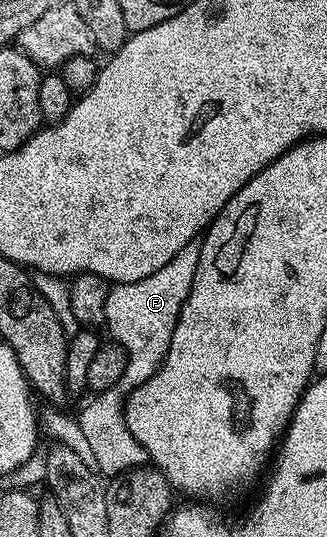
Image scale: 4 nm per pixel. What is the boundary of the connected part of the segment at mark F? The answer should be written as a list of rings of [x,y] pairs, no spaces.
[[[199,239],[186,242],[186,246],[182,246],[182,250],[178,250],[178,254],[174,254],[174,258],[170,258],[170,262],[162,266],[162,270],[150,274],[150,278],[112,284],[109,287],[104,324],[112,335],[109,337],[115,343],[121,344],[128,356],[124,376],[118,385],[121,393],[127,394],[142,386],[142,382],[149,380],[163,364],[170,338],[174,334],[174,326],[178,322],[178,314],[192,289],[194,270],[198,270],[200,245]]]

